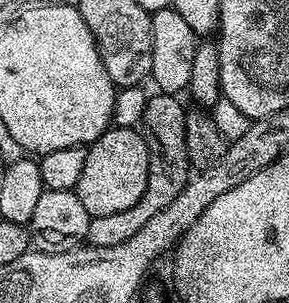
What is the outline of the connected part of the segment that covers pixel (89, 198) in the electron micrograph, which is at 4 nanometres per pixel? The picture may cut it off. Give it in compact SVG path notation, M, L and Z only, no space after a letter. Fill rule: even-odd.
M108 127L97 141L87 147L87 156L85 157L85 166L81 172L81 178L78 179L75 186L75 195L85 205L85 209L91 215L92 219L97 217L113 217L141 201L145 193L145 185L149 181L149 145L145 145L145 137L142 130L134 127Z

